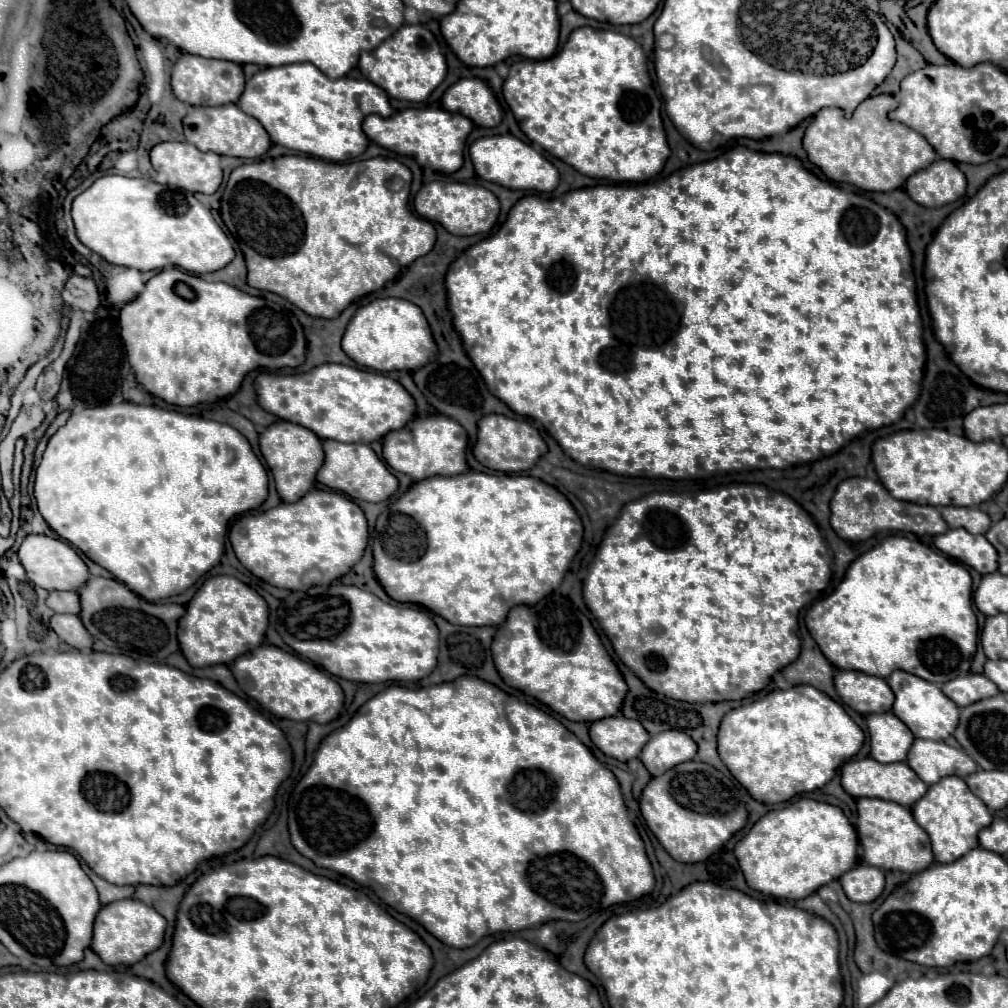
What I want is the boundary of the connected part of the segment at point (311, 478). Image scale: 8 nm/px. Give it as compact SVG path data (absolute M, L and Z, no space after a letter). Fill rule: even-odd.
M277 420L269 428L265 428L265 432L259 436L259 446L261 446L261 454L267 462L267 466L273 472L277 494L281 496L281 500L297 502L299 498L303 498L303 494L307 494L311 490L311 486L315 482L315 474L323 464L325 454L321 448L321 440L311 430L307 430L299 424Z

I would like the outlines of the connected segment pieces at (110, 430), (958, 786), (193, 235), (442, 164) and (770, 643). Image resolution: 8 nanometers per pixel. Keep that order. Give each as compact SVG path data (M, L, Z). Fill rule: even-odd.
M107 402L107 404L99 404L99 406L74 407L67 424L61 426L47 442L41 464L37 466L37 472L35 472L33 492L35 492L37 508L39 508L41 516L45 518L45 522L51 526L51 530L55 530L63 540L71 542L75 548L79 548L89 560L93 560L99 566L103 566L105 570L109 570L129 590L133 590L135 594L139 594L141 598L145 598L149 602L157 602L157 600L185 592L205 572L209 572L213 566L219 564L223 546L225 546L225 534L227 534L229 520L233 520L235 516L245 514L253 508L259 508L263 504L263 500L267 498L267 472L265 472L263 464L259 462L259 458L253 454L247 438L227 424L154 405Z
M947 776L937 784L931 784L927 794L919 802L915 802L915 806L911 806L911 812L917 824L929 834L937 862L955 862L957 858L967 854L967 850L977 848L979 830L989 826L993 820L987 806L983 806L983 802L975 798L975 794L971 794L965 780L959 776Z
M101 176L73 202L71 210L79 240L105 258L135 270L161 270L179 266L193 274L225 268L235 250L225 232L191 192L177 192L145 178Z
M431 106L407 108L395 112L389 118L371 114L363 120L363 132L371 142L387 150L393 150L401 156L411 156L423 168L431 168L445 174L453 174L461 168L463 148L471 128L473 122L469 118L463 118L461 114L451 114L441 107Z
M730 484L714 490L697 492L695 495L692 495L692 490L689 490L687 494L654 492L648 495L639 498L639 500L627 502L627 504L621 508L621 514L619 514L619 518L615 520L615 524L613 524L611 528L607 528L605 538L601 540L601 550L599 550L595 562L591 564L589 574L587 574L585 582L583 582L583 600L585 600L587 608L589 608L591 614L597 618L601 630L603 630L603 632L607 634L607 638L611 640L613 650L615 650L615 654L621 658L621 662L623 662L627 668L631 668L633 674L635 674L645 686L649 686L651 690L655 690L657 694L663 694L663 696L673 698L673 700L683 700L683 702L723 702L723 700L743 700L743 698L747 698L749 694L755 694L755 692L763 690L763 688L769 684L769 680L771 680L771 676L773 676L775 672L783 670L787 664L791 664L791 662L799 656L799 648L801 648L801 642L799 642L799 636L797 636L797 618L799 618L799 612L801 612L803 606L811 604L811 602L817 598L817 594L819 594L821 590L825 590L827 584L829 584L829 576L831 576L831 554L829 554L829 548L825 546L821 534L819 534L817 524L813 522L813 518L811 518L793 498L789 498L787 494L781 494L781 492L767 490L765 486L759 486L759 484Z

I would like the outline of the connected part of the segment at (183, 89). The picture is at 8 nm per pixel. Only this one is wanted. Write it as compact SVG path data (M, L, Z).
M183 54L173 64L171 86L173 86L173 94L181 102L187 102L193 106L221 106L221 104L231 104L239 100L245 86L245 76L241 66L235 62L209 60L195 54Z

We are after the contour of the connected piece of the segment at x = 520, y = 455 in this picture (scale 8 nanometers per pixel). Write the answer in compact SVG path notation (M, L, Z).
M487 414L477 422L477 442L473 446L473 456L487 468L499 472L523 472L535 466L535 462L547 452L539 430L527 420L515 420L501 414Z

